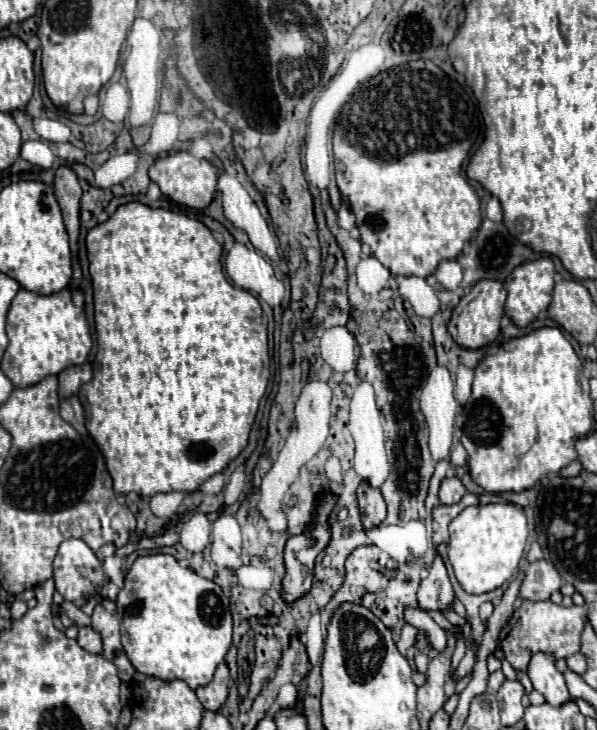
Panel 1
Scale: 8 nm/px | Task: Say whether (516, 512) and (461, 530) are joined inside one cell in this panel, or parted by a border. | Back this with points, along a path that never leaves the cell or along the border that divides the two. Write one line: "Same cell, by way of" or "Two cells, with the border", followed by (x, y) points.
Same cell, by way of (493, 523), (482, 523)

